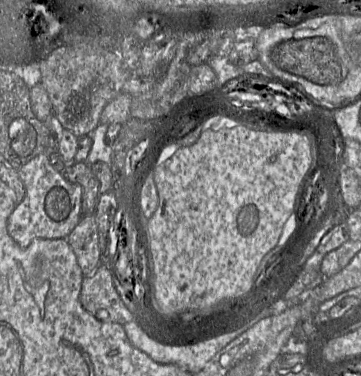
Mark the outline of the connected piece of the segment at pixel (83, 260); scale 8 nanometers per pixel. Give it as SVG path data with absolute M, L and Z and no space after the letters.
M85 214L67 237L84 276L91 275L102 262L95 214Z

